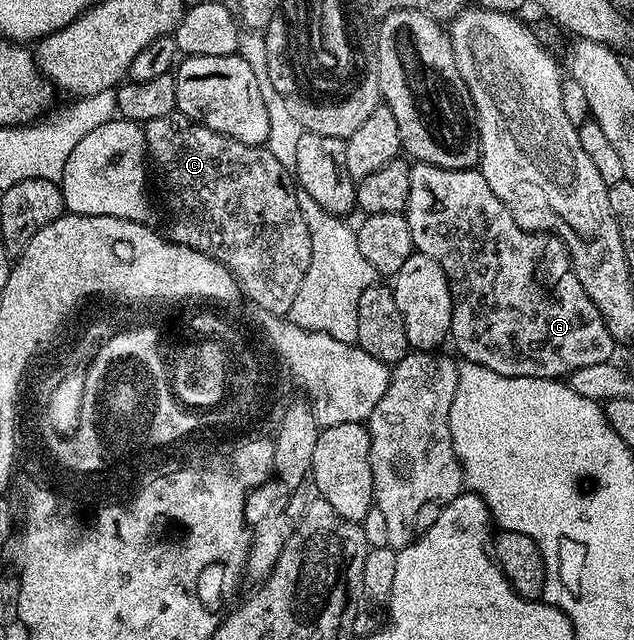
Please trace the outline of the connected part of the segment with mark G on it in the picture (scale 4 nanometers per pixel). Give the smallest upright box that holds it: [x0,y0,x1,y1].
[406,164,618,379]

